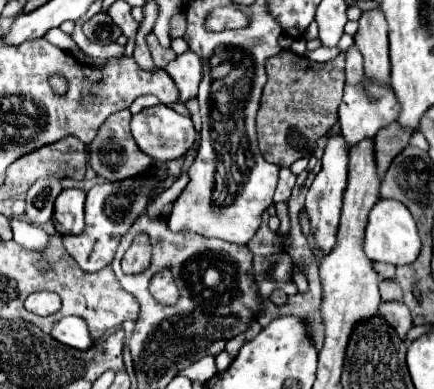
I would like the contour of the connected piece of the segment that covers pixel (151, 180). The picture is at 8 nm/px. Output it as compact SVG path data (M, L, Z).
M157 164L153 174L145 174L139 178L129 178L123 182L109 182L97 184L87 192L85 200L85 230L79 236L65 236L63 246L71 254L71 258L81 266L85 272L97 272L111 264L113 254L119 246L121 236L131 228L131 224L141 216L147 204L153 198L153 188L165 182L165 164Z

